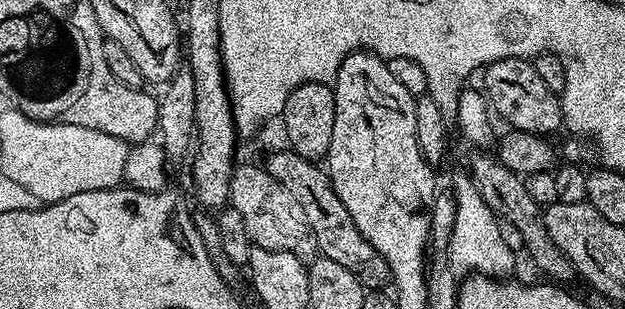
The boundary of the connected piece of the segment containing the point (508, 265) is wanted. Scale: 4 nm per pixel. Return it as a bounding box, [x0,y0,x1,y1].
[450,177,515,277]

